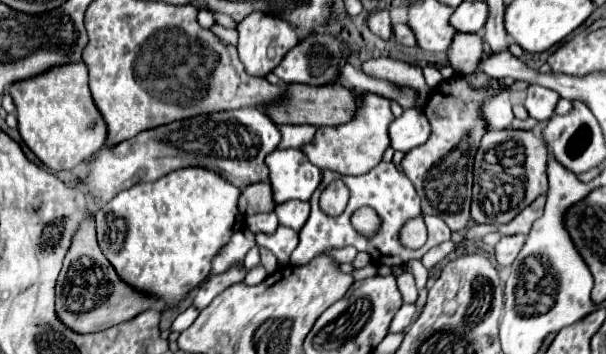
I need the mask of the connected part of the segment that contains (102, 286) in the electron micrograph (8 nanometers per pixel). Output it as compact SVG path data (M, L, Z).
M94 215L80 223L78 231L72 237L72 245L64 257L64 267L56 285L56 315L58 319L72 329L74 333L96 333L118 323L124 323L142 311L150 309L156 299L138 293L126 285L110 261L102 255L96 241Z

